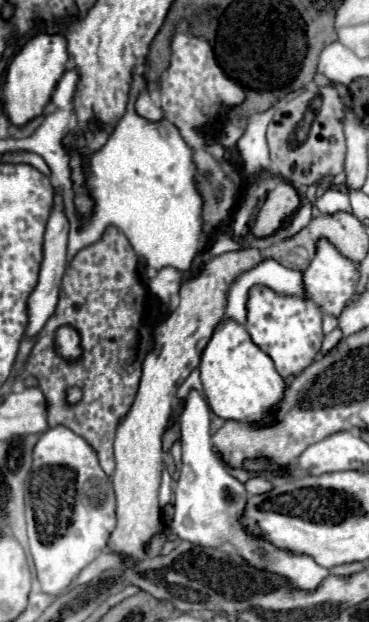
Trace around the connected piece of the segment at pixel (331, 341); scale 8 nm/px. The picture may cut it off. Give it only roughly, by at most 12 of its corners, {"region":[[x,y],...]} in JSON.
{"region":[[334,328],[322,344],[320,356],[328,354],[342,338],[342,330]]}

